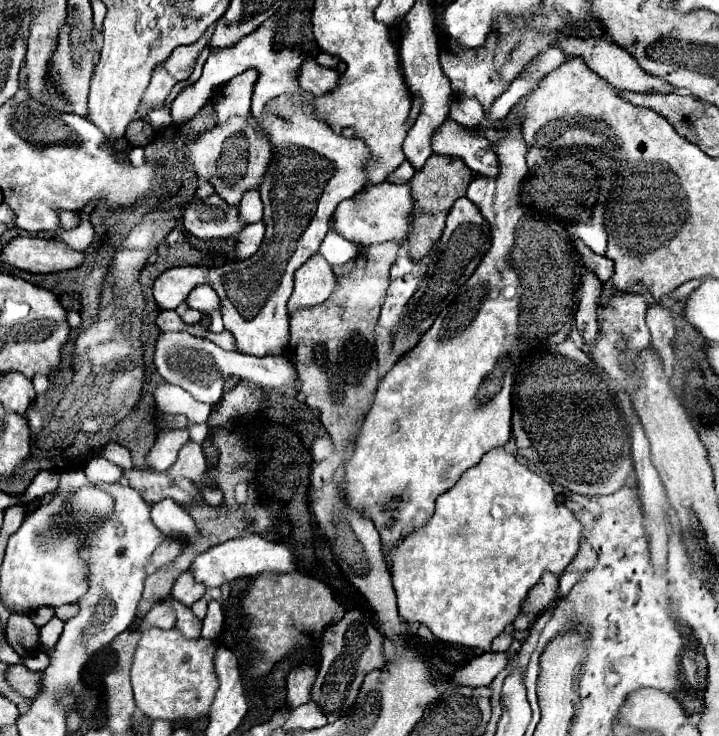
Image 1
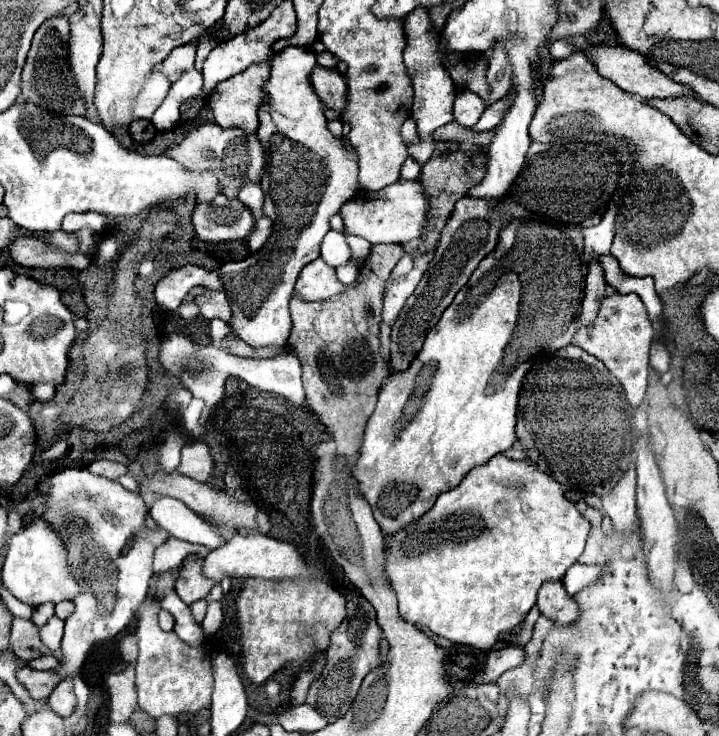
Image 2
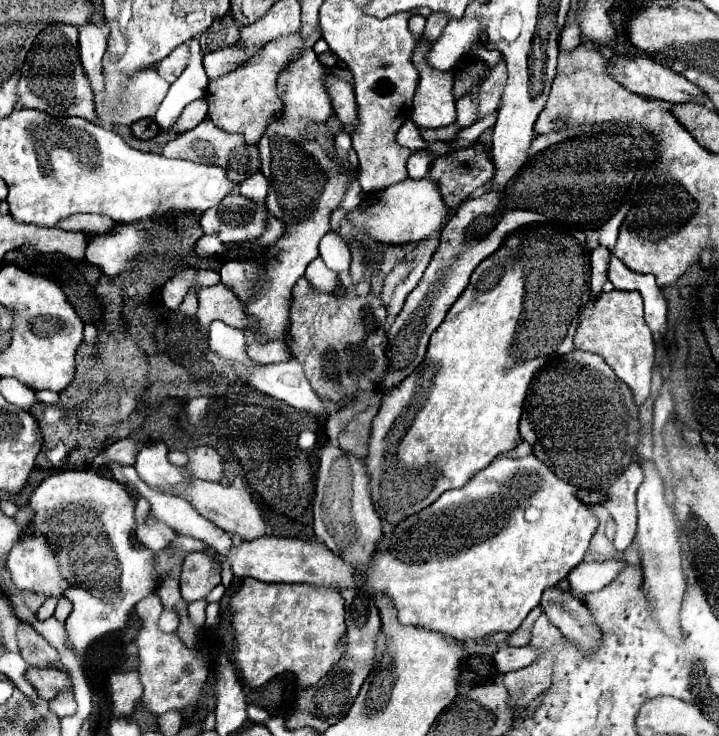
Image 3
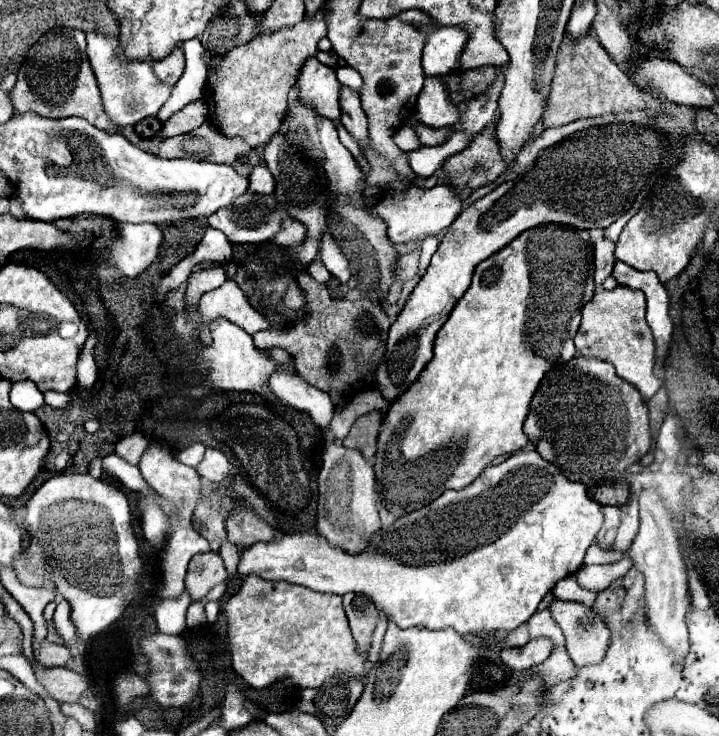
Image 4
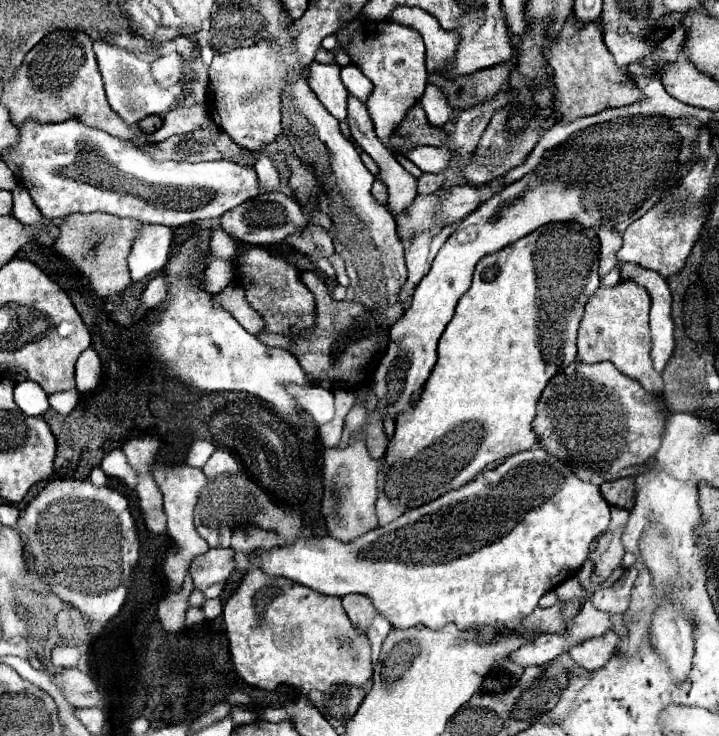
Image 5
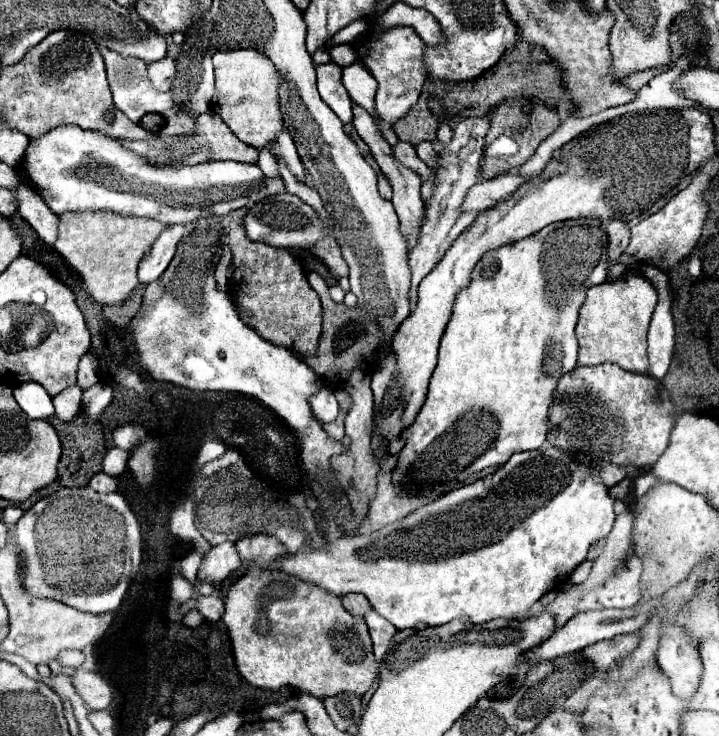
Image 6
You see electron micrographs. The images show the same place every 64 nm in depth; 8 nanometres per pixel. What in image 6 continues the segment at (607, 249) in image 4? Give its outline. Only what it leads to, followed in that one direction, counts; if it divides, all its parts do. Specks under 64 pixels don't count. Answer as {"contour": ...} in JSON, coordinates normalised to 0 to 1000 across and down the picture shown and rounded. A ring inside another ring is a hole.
{"contour":[[[851,299],[843,315],[848,321],[848,353],[857,353],[876,332],[876,307],[868,299]]]}

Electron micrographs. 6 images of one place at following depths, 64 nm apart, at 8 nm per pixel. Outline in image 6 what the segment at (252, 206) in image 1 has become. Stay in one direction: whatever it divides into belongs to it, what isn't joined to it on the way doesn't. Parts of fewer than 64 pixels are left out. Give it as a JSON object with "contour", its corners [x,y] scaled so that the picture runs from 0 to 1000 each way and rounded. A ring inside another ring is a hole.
{"contour":[[[364,201],[364,204],[362,204],[359,226],[364,228],[364,234],[367,234],[370,239],[387,239],[387,231],[384,231],[384,212],[381,212],[373,201]]]}

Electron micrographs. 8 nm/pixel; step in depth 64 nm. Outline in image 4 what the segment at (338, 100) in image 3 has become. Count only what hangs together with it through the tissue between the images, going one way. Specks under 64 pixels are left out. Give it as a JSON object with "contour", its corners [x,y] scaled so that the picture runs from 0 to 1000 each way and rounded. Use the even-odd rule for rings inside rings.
{"contour":[[[478,117],[473,141],[476,141],[476,163],[473,166],[478,168],[478,174],[490,182],[490,188],[498,196],[512,198],[512,160],[501,141],[501,130]]]}

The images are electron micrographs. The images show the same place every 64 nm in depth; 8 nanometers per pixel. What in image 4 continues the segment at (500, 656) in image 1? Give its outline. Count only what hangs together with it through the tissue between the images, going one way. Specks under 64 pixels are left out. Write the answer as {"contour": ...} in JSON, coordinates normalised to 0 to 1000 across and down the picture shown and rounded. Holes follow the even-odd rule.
{"contour":[[[743,867],[732,878],[698,883],[698,899],[709,910],[726,913],[757,899],[768,889],[768,883],[771,883],[771,872],[765,867]]]}

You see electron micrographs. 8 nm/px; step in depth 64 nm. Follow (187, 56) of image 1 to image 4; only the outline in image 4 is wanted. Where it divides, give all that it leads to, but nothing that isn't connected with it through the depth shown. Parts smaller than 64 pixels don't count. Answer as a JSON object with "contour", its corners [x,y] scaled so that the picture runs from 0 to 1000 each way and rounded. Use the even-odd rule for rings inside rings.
{"contour":[[[242,65],[228,82],[217,82],[211,87],[214,92],[214,101],[234,117],[242,117],[253,98],[256,98],[256,71],[250,65]]]}

